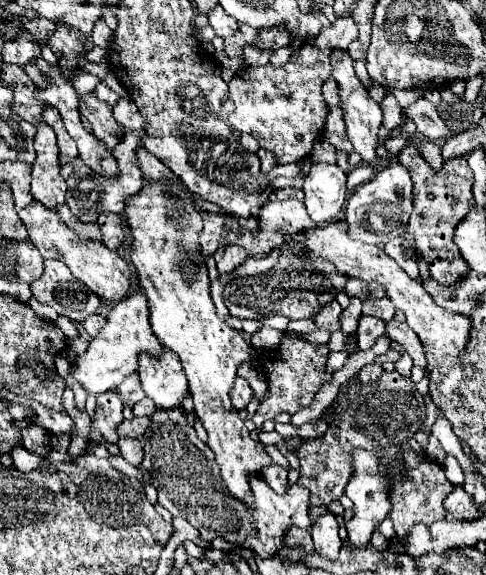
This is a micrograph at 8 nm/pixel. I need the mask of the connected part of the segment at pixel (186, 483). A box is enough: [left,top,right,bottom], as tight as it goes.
[143,404,309,558]

